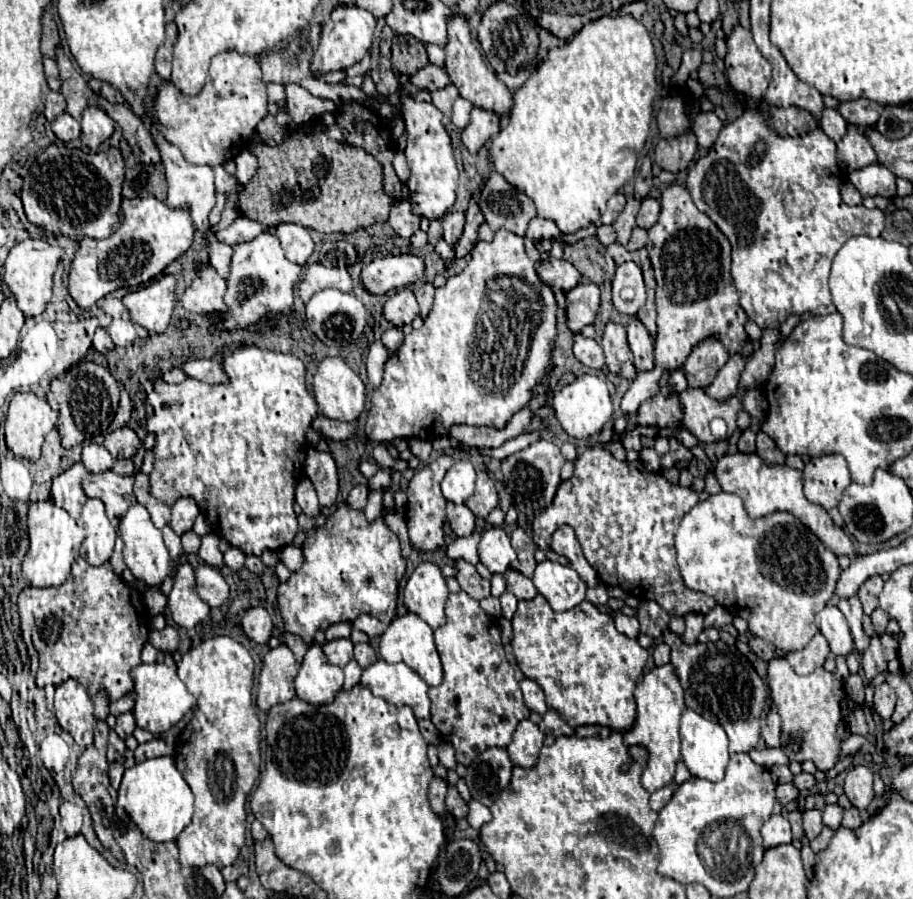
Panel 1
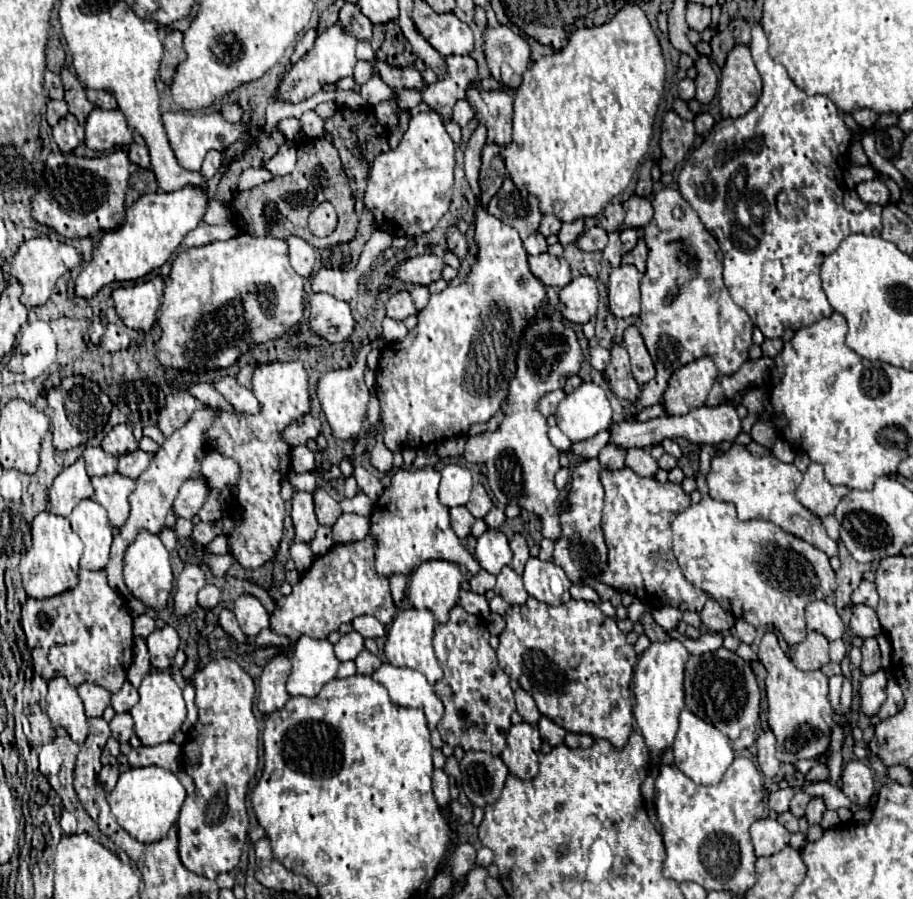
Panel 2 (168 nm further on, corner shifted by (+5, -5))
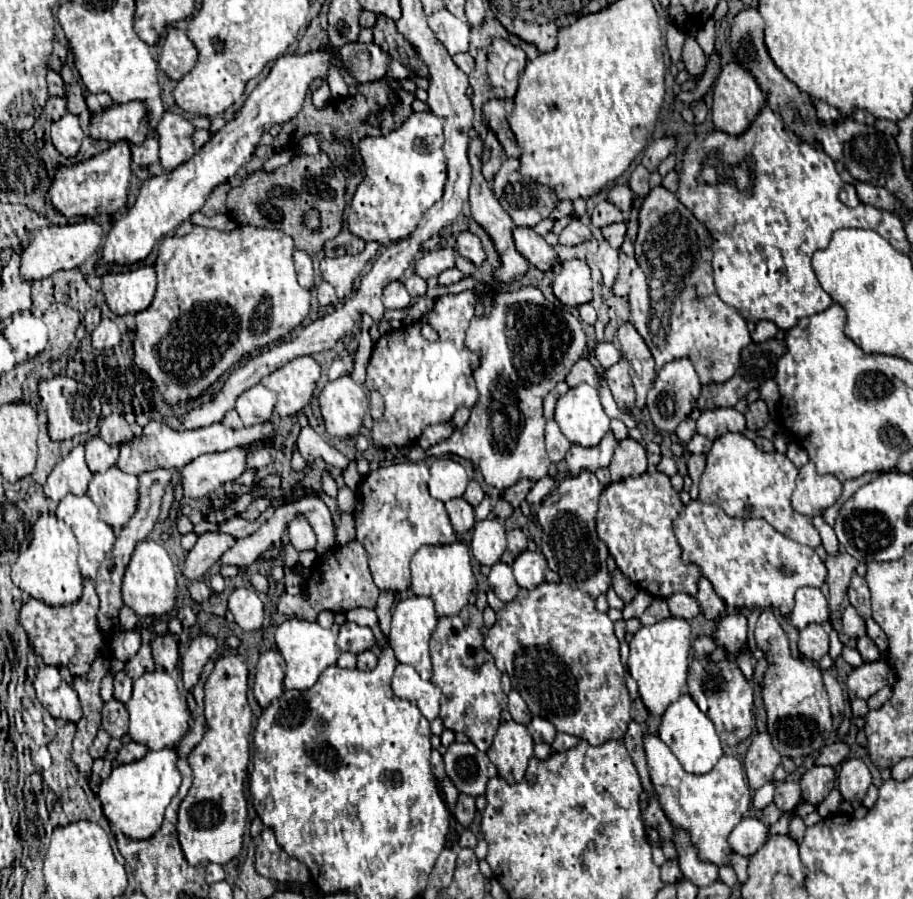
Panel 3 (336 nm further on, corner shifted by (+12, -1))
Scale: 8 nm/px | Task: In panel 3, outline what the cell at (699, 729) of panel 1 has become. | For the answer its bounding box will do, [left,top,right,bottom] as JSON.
[659,694,723,774]

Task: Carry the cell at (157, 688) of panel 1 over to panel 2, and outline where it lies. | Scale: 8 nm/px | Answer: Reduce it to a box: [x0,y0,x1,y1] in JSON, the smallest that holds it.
[130,672,186,746]

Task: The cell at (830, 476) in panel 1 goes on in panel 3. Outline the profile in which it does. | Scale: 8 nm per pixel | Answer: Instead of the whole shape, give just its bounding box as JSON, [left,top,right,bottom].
[793,462,841,516]

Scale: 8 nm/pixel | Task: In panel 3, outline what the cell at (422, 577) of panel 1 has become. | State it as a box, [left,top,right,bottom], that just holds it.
[411,542,475,616]

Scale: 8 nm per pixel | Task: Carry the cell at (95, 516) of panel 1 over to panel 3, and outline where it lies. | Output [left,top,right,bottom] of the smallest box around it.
[55,494,115,578]

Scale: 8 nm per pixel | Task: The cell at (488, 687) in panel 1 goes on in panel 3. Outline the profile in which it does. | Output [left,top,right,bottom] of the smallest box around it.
[431,604,507,752]

